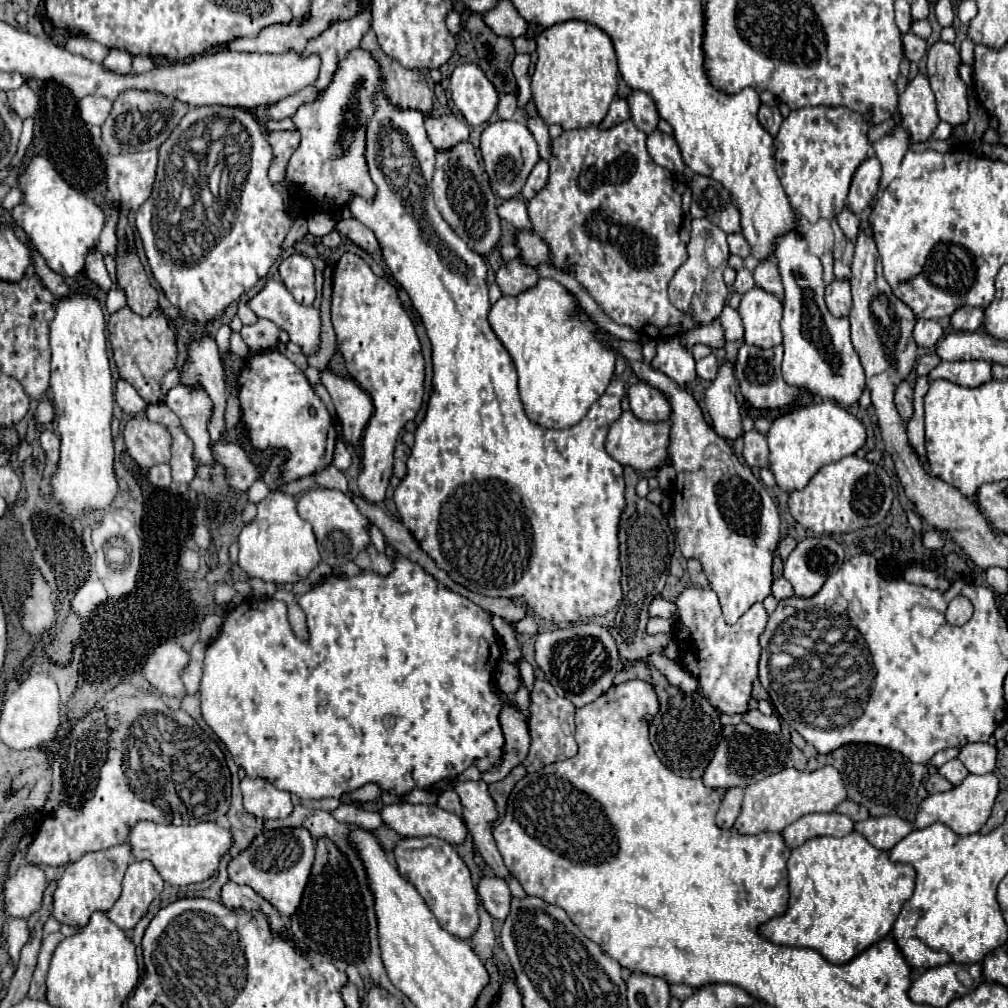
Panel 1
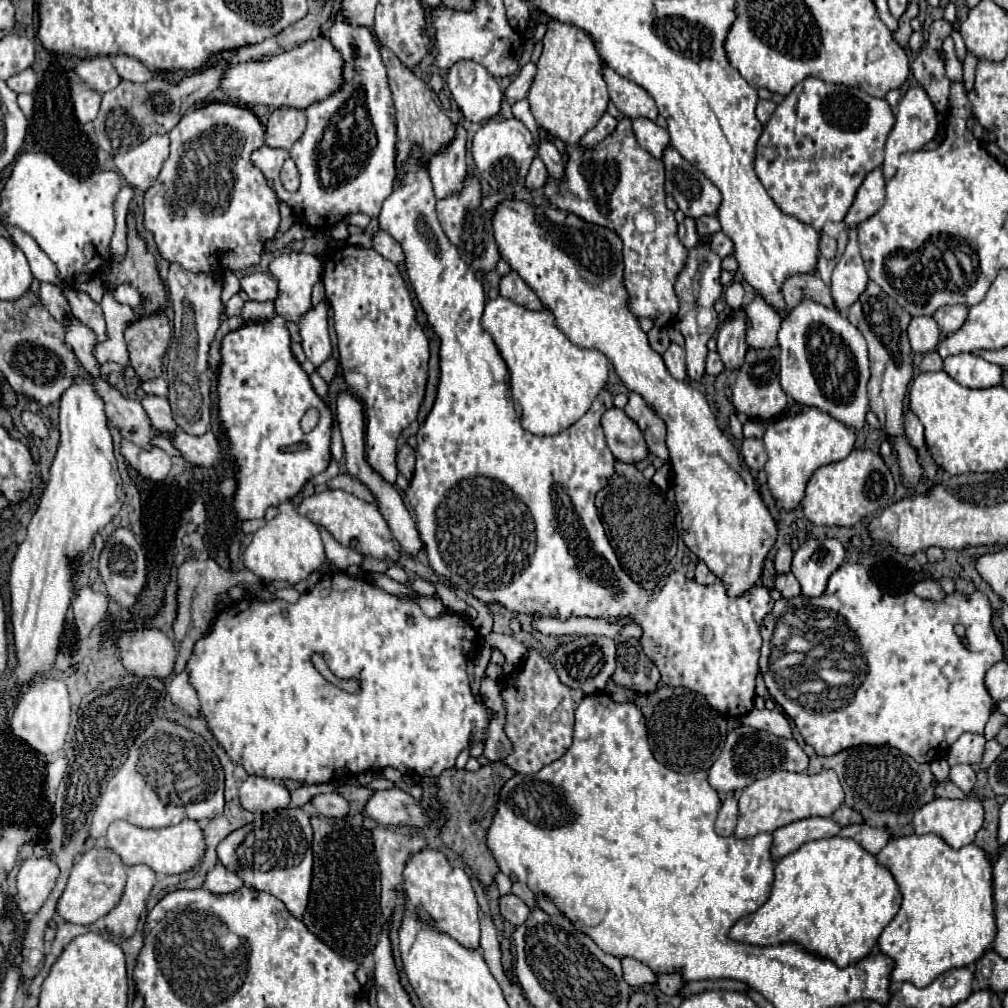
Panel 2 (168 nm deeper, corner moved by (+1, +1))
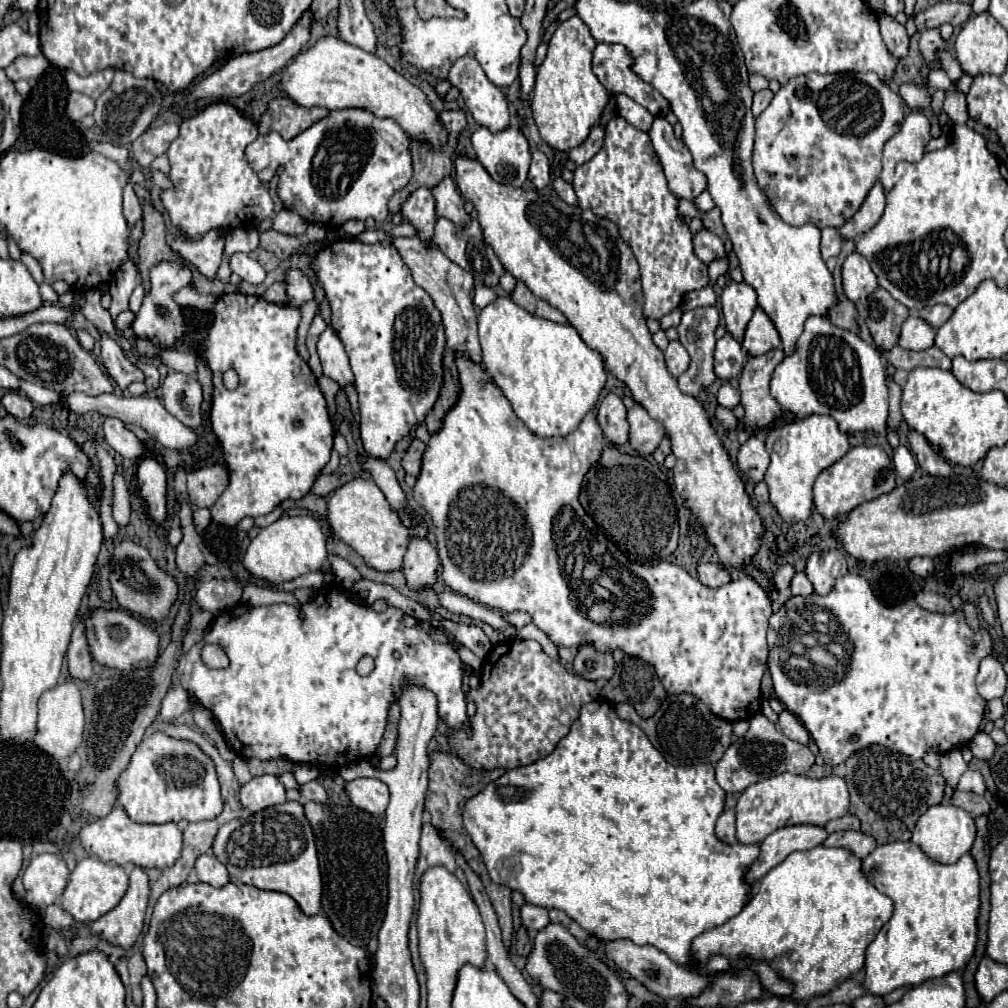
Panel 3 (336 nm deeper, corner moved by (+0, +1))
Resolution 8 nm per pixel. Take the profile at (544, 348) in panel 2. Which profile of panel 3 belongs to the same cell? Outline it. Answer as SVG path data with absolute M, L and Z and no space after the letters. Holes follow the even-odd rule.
M498 296L478 314L478 336L482 344L484 368L492 382L502 390L506 400L512 404L514 414L524 422L524 426L536 436L566 436L576 430L586 412L596 406L600 390L606 384L606 370L600 352L588 348L580 334L570 324L556 324L538 316L528 314L524 308L516 306L510 296Z

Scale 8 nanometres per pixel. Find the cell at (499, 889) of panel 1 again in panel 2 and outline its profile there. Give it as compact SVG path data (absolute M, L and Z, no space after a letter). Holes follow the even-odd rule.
M505 894L499 898L499 912L507 922L517 926L523 924L525 918L529 916L529 906L515 894Z

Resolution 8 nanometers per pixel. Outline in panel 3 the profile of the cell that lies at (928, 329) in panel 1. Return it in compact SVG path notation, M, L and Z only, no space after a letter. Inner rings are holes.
M908 316L902 324L898 344L906 350L926 350L934 346L934 334L936 330L928 326L928 322L924 322L920 316Z

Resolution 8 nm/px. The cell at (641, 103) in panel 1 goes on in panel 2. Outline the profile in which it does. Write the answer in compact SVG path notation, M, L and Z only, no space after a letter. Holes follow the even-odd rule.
M609 66L603 68L603 74L605 74L607 86L609 86L609 96L623 116L627 116L631 120L635 120L635 118L655 120L657 118L657 106L655 106L653 98L647 94L647 90L643 90L641 86L637 86L631 80L619 76Z

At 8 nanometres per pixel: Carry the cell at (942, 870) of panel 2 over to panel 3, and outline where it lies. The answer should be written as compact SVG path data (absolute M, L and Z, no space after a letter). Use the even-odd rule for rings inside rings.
M892 842L878 846L862 860L866 878L894 902L892 918L880 928L866 950L866 978L864 988L870 994L890 994L902 986L918 986L930 978L942 978L948 972L960 970L968 964L976 946L976 918L980 910L978 870L970 854L964 854L956 864L938 864L930 860L914 842Z

